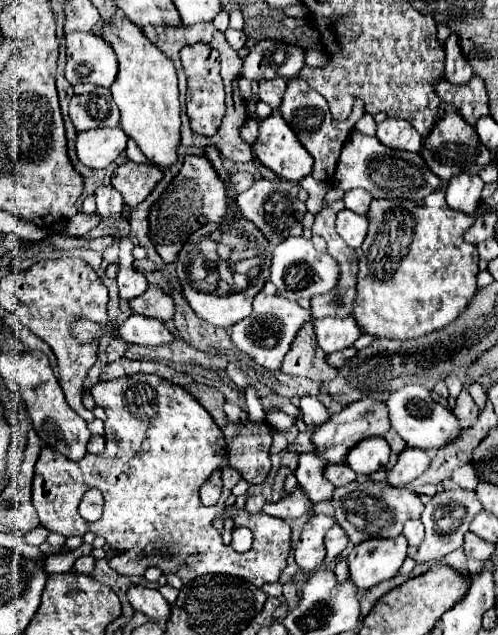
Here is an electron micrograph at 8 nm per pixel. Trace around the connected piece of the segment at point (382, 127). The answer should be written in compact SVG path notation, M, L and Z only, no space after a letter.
M385 119L383 123L377 123L377 137L389 149L401 151L419 151L423 143L423 137L419 137L419 133L401 119Z

